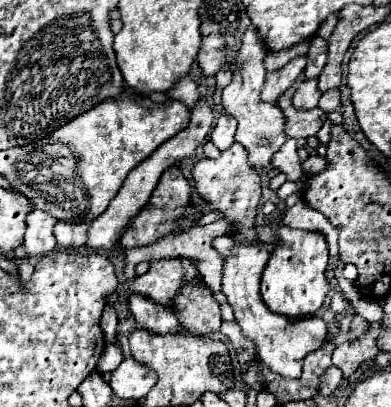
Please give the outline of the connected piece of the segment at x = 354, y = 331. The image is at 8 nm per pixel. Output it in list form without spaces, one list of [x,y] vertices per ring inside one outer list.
[[[354,313],[352,321],[350,321],[350,341],[356,341],[356,339],[360,339],[360,335],[366,335],[368,327],[370,327],[370,323],[364,317],[360,317],[358,313]]]

